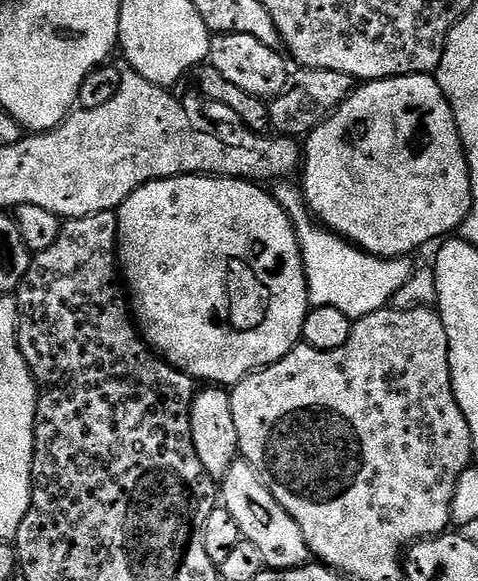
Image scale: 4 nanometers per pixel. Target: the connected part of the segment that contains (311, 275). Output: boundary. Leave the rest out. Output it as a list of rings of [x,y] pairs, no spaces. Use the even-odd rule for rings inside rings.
[[[291,180],[276,181],[273,197],[278,200],[283,211],[295,224],[299,247],[303,253],[303,267],[312,307],[337,308],[353,320],[384,309],[390,303],[393,292],[400,290],[405,285],[405,280],[413,276],[417,268],[417,262],[411,259],[414,257],[377,258],[373,254],[366,254],[355,243],[348,242],[342,233],[332,232],[316,221],[311,211],[307,209],[302,189],[293,183]]]

